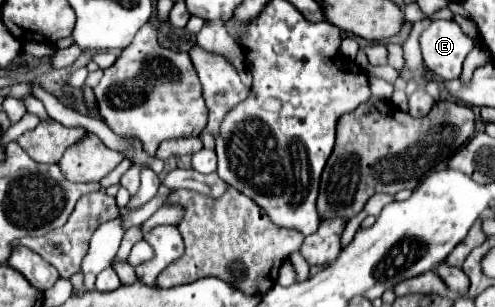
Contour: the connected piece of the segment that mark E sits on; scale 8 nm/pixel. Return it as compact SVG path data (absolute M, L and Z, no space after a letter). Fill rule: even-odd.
M433 20L419 42L425 66L443 80L459 78L463 60L475 48L475 40L465 36L455 20Z

